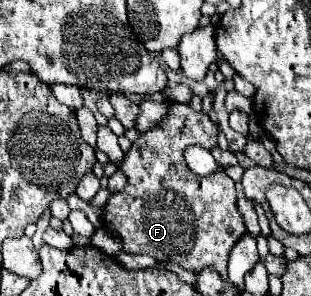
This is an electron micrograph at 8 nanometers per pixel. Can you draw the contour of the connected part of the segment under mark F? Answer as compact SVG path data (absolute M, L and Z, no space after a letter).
M173 102L167 108L165 118L139 136L121 162L121 170L127 174L127 186L111 194L103 208L103 224L123 242L123 250L129 254L149 254L157 260L177 262L189 272L201 272L205 266L215 266L217 272L227 280L227 256L235 246L235 240L247 232L243 214L237 208L235 182L225 172L215 172L211 176L197 176L187 168L183 150L187 146L200 145L212 149L218 145L218 128L207 114L195 112L189 104Z

